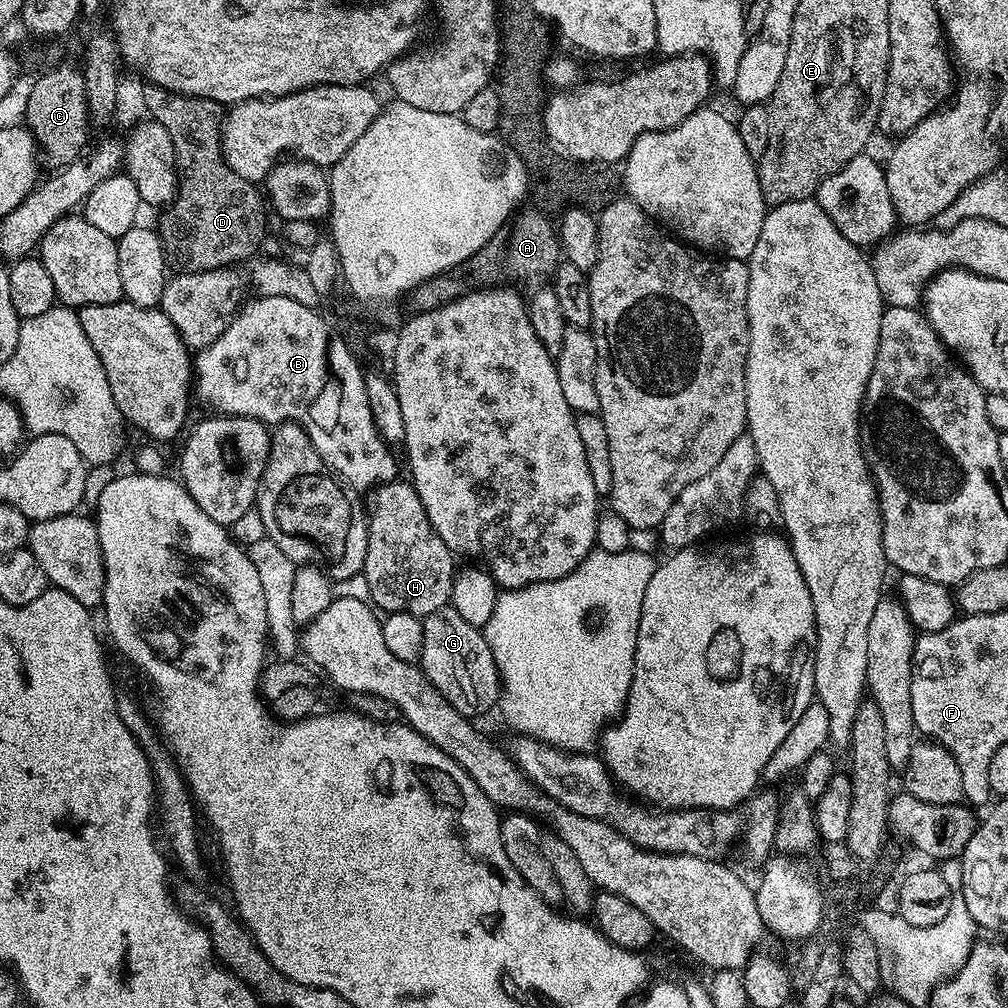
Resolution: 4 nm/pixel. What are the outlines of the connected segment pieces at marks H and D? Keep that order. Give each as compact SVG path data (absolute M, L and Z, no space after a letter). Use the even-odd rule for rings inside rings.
M402 480L381 484L371 493L363 575L369 584L371 603L381 613L405 612L423 618L452 599L454 554L438 538L434 526L430 526L430 518L426 518L422 498L418 498L415 488Z
M155 86L145 89L147 115L166 126L170 142L174 142L176 170L180 174L176 197L161 211L164 213L158 225L167 259L185 272L210 272L221 266L239 265L239 260L251 261L264 240L265 201L261 189L259 192L253 181L236 174L224 160L220 137L225 109L206 98L183 96Z

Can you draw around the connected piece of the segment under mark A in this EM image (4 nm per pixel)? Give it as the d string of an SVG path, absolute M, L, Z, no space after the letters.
M521 207L503 228L499 228L494 234L494 238L490 238L490 242L486 242L486 246L482 246L482 250L478 250L469 260L462 262L457 268L451 268L448 272L438 274L434 279L426 281L415 289L415 311L429 312L435 308L441 308L454 302L460 296L465 296L468 292L475 292L477 288L494 288L504 285L521 286L520 284L526 283L527 280L536 280L532 282L547 281L555 273L556 266L561 263L561 260L560 241L553 221L551 224L536 208Z

